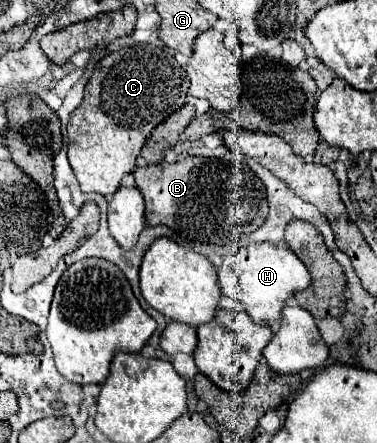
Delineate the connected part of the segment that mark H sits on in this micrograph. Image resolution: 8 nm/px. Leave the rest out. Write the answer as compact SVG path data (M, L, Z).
M256 243L226 255L222 267L218 269L218 281L222 293L230 299L240 301L254 323L278 325L286 299L292 297L296 291L306 289L312 279L304 263L286 245Z

